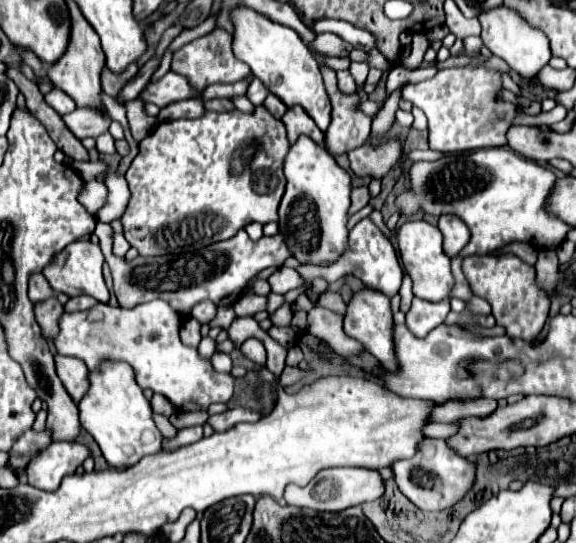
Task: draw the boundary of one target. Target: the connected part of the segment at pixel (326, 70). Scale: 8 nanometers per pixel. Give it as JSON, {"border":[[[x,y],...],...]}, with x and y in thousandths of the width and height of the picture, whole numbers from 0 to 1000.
{"border":[[[566,116],[556,120],[563,138],[563,157],[576,186],[576,227],[566,245],[566,274],[587,289],[604,285],[604,278],[628,271],[642,256],[646,215],[628,208],[625,179],[618,171],[597,175],[583,153],[583,131]]]}

